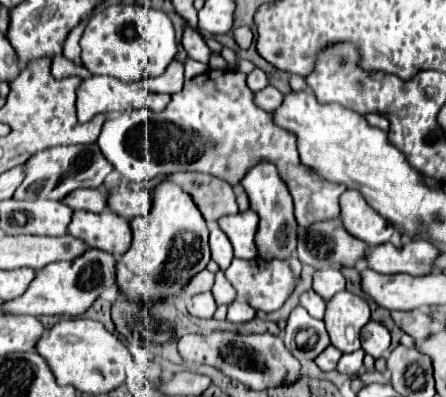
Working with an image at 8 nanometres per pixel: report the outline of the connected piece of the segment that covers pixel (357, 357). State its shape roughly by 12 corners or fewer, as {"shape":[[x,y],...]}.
{"shape":[[362,349],[342,355],[338,371],[344,375],[358,375],[362,369]]}

